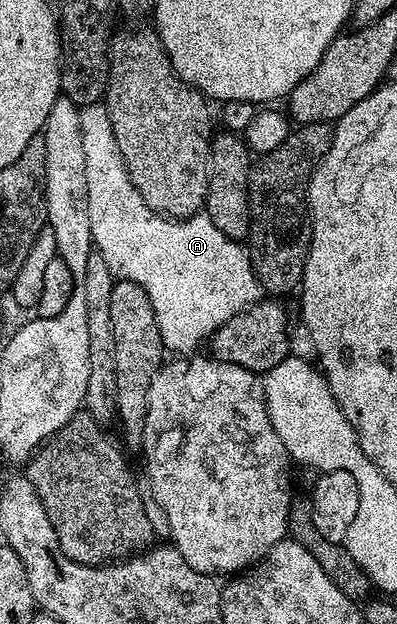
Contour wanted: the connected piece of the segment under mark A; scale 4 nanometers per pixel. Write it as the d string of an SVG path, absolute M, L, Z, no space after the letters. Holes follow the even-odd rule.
M103 103L96 105L86 105L81 109L81 118L79 119L79 131L83 131L83 167L87 171L87 211L91 219L91 235L96 252L103 255L103 259L107 263L107 267L112 271L114 278L122 281L130 281L131 283L139 283L139 287L143 287L143 291L149 293L151 299L151 307L155 311L155 319L159 323L161 332L166 342L173 341L189 341L193 337L196 329L205 329L212 331L219 328L223 323L227 323L227 319L231 319L235 315L239 315L245 309L249 309L252 305L256 305L262 300L263 290L257 281L257 276L253 270L253 263L249 259L246 246L240 240L223 235L223 231L219 231L219 227L215 227L215 223L211 223L208 215L198 215L196 217L186 217L184 219L170 219L154 213L151 207L147 207L147 203L139 195L139 191L131 183L129 172L125 170L123 163L123 155L119 155L119 143L115 143L115 135L109 126L109 116L107 115L107 107ZM169 277L177 277L177 286L173 289L173 310L169 310L165 306L165 297L161 294L161 288L168 283Z

